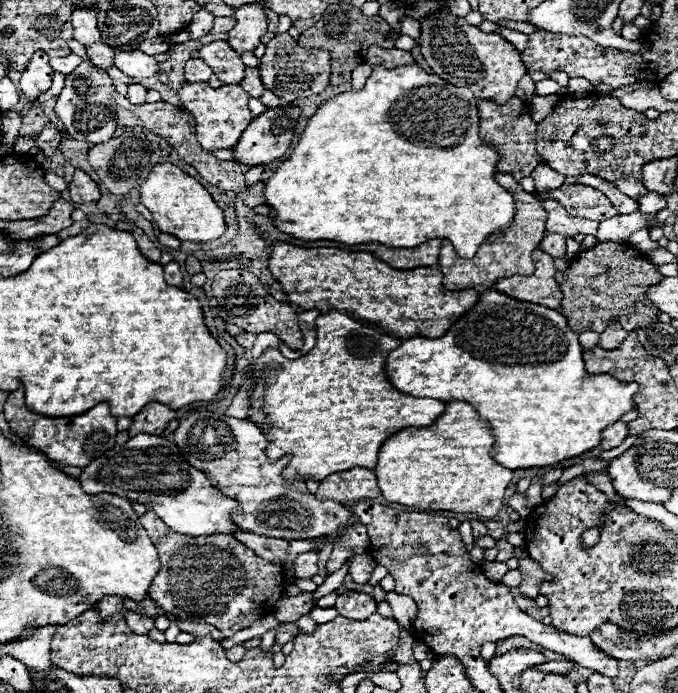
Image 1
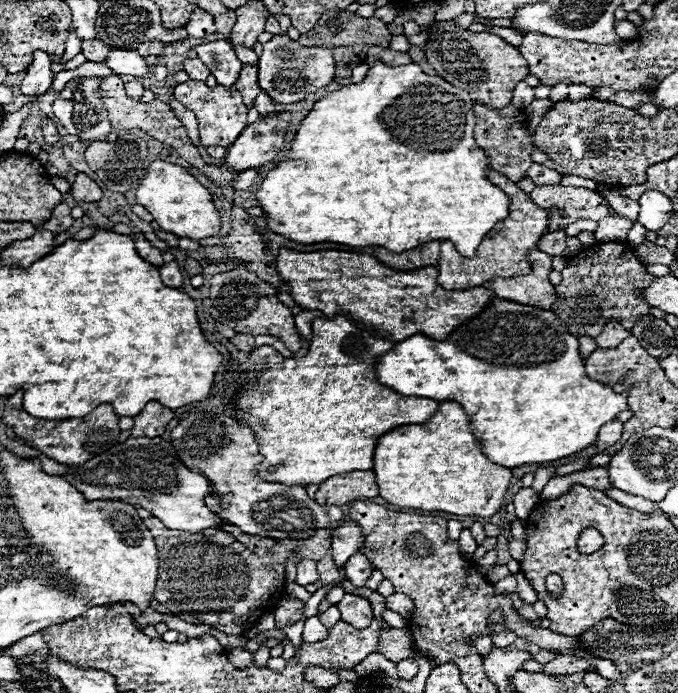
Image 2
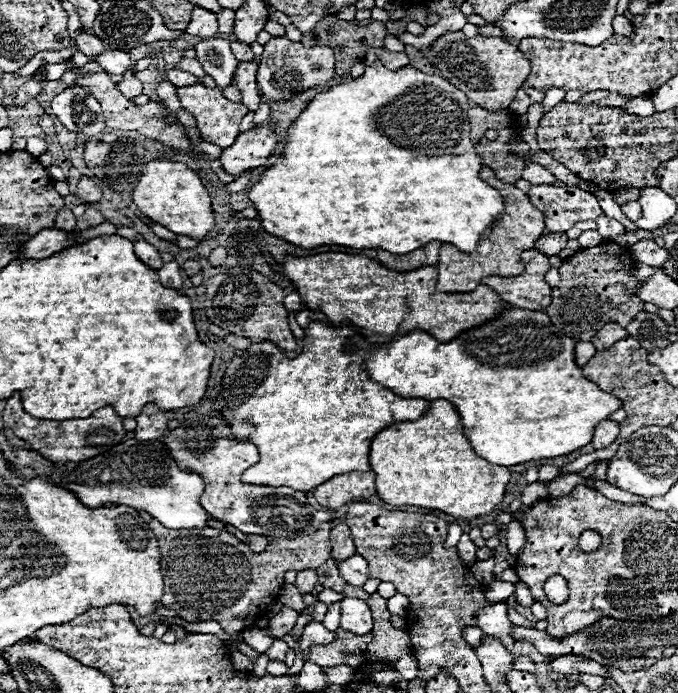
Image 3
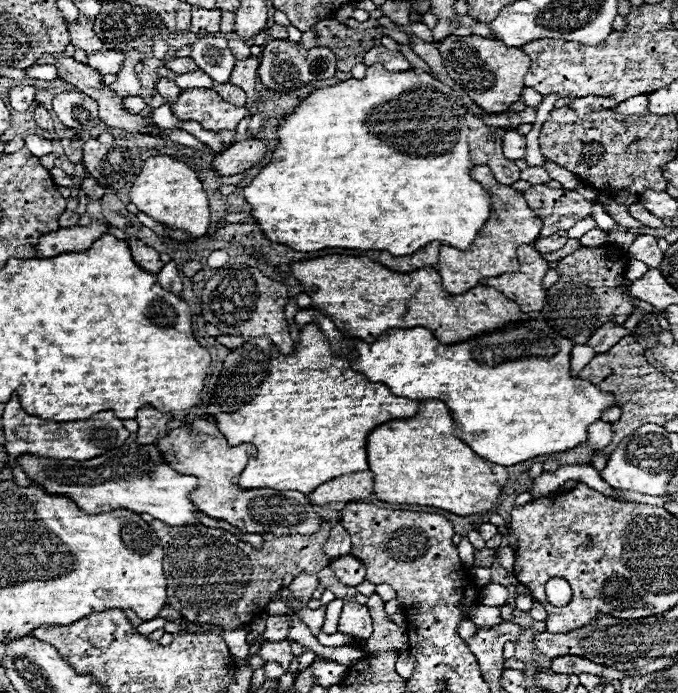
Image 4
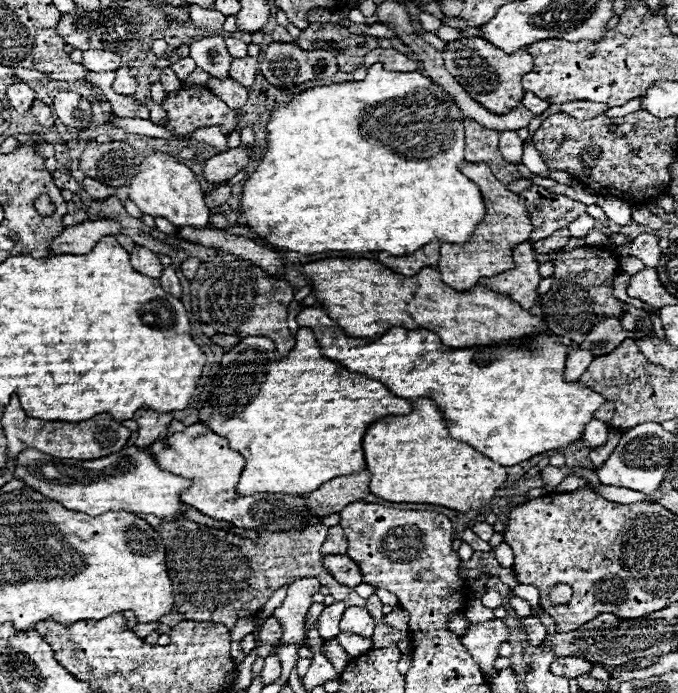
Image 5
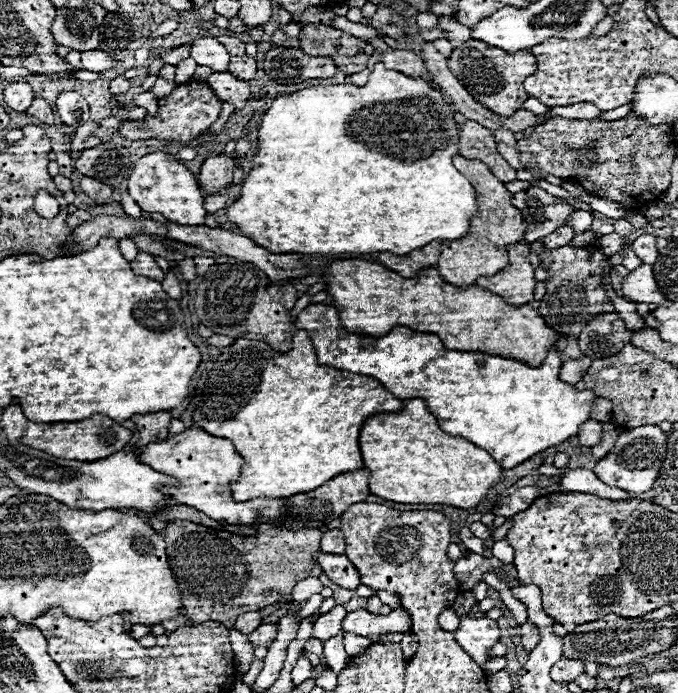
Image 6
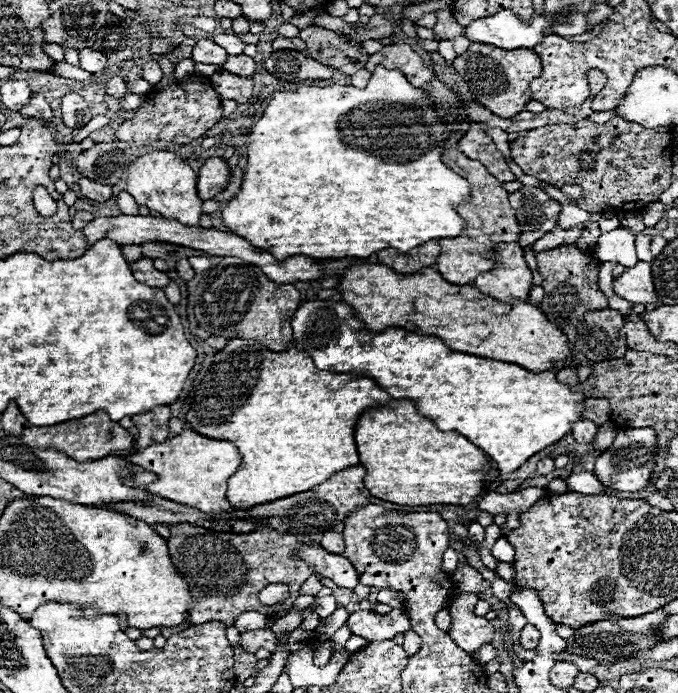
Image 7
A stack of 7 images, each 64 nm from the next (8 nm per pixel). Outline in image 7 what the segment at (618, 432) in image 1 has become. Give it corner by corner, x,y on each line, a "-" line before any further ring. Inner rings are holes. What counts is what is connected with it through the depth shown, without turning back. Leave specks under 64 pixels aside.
580,420
580,422
574,422
574,430
572,430
576,442
580,444
592,444
592,440
596,438
598,434
598,426
590,420

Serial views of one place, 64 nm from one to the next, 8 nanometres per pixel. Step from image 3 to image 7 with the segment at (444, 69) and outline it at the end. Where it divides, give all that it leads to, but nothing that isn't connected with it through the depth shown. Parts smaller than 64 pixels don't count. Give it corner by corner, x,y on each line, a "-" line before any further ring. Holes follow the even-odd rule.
472,42
464,54
458,54
452,62
452,68
468,84
472,96
486,106
492,114
502,118
512,118
522,112
524,106
532,100
528,90
530,80
538,78
542,72
542,62
534,50
498,50
480,42

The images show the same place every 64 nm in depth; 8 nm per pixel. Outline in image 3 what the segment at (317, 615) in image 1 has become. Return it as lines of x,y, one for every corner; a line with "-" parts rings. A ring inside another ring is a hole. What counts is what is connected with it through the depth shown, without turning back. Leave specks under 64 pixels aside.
338,602
328,606
328,612
326,612
322,624
324,624
330,632
334,632
334,630
338,628
338,624
340,624
340,604
338,604

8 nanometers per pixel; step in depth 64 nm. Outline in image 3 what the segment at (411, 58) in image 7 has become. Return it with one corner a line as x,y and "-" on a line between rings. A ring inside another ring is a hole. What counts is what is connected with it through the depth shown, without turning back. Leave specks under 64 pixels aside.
378,48
378,50
368,50
368,54
366,54
366,66
370,66
372,62
376,62
376,60
380,60
386,68
390,68
390,70
398,70
398,68
402,68
402,66
406,66
410,60
408,60
408,56
404,54
404,52
390,52
390,50
386,50
386,48

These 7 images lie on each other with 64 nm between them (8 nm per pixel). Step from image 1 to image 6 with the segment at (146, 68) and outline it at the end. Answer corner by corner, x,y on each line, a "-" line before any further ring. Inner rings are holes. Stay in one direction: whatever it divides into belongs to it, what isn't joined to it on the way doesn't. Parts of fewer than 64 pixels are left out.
88,50
82,52
82,70
90,72
104,72
114,68
114,58
102,50

